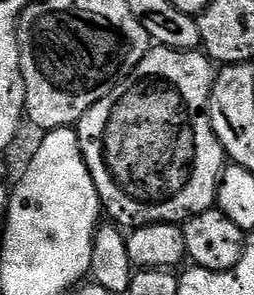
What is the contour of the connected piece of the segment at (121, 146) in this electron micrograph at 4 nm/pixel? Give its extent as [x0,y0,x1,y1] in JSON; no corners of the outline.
[75,45,227,227]

